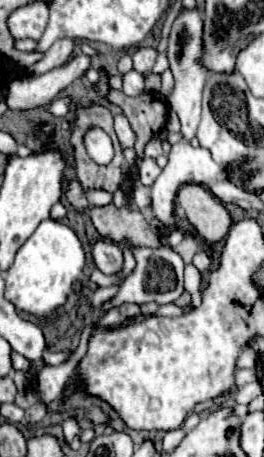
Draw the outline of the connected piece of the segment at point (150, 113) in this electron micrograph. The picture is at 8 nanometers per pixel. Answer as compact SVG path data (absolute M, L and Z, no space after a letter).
M109 90L109 102L119 106L129 120L133 132L137 134L135 150L137 154L143 154L145 144L159 134L159 130L167 122L167 104L159 94L143 92L141 96L127 96L119 90Z

